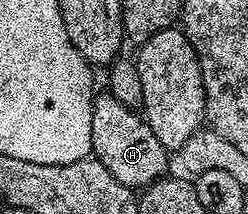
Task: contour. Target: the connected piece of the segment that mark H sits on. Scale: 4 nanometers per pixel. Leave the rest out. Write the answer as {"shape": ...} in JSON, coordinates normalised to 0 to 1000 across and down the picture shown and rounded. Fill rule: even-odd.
{"shape":[[[431,425],[403,430],[375,481],[367,710],[379,748],[403,752],[440,818],[456,818],[456,836],[504,855],[532,893],[589,883],[677,804],[681,706],[657,682],[649,650],[617,631],[589,561],[548,514],[472,481],[472,463],[456,463]]]}

